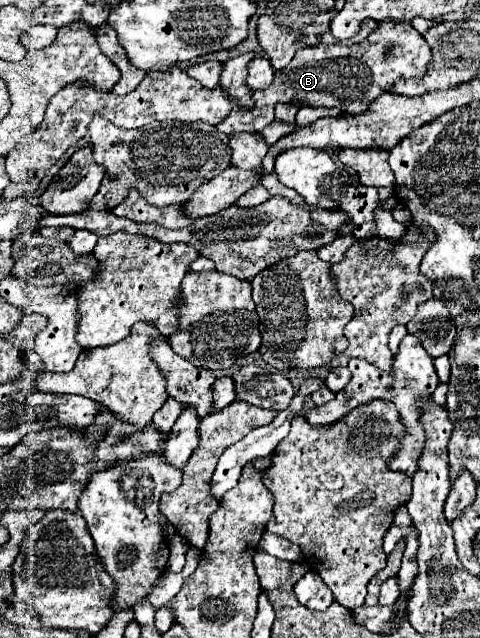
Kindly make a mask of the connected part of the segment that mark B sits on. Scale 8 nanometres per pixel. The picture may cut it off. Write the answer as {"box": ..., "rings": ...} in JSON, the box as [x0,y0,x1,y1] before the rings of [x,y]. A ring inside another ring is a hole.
{"box":[217,21,431,135],"rings":[[[381,21],[375,31],[371,31],[369,37],[357,45],[315,45],[299,49],[291,63],[275,73],[275,81],[267,89],[253,91],[255,109],[241,111],[235,101],[231,101],[233,113],[227,117],[227,121],[217,125],[217,129],[225,135],[241,131],[261,133],[267,123],[273,121],[273,107],[287,101],[295,101],[297,107],[337,107],[343,109],[343,113],[357,115],[363,113],[373,99],[387,91],[387,85],[393,85],[393,81],[423,77],[427,71],[427,61],[431,61],[431,49],[409,23]]]}

